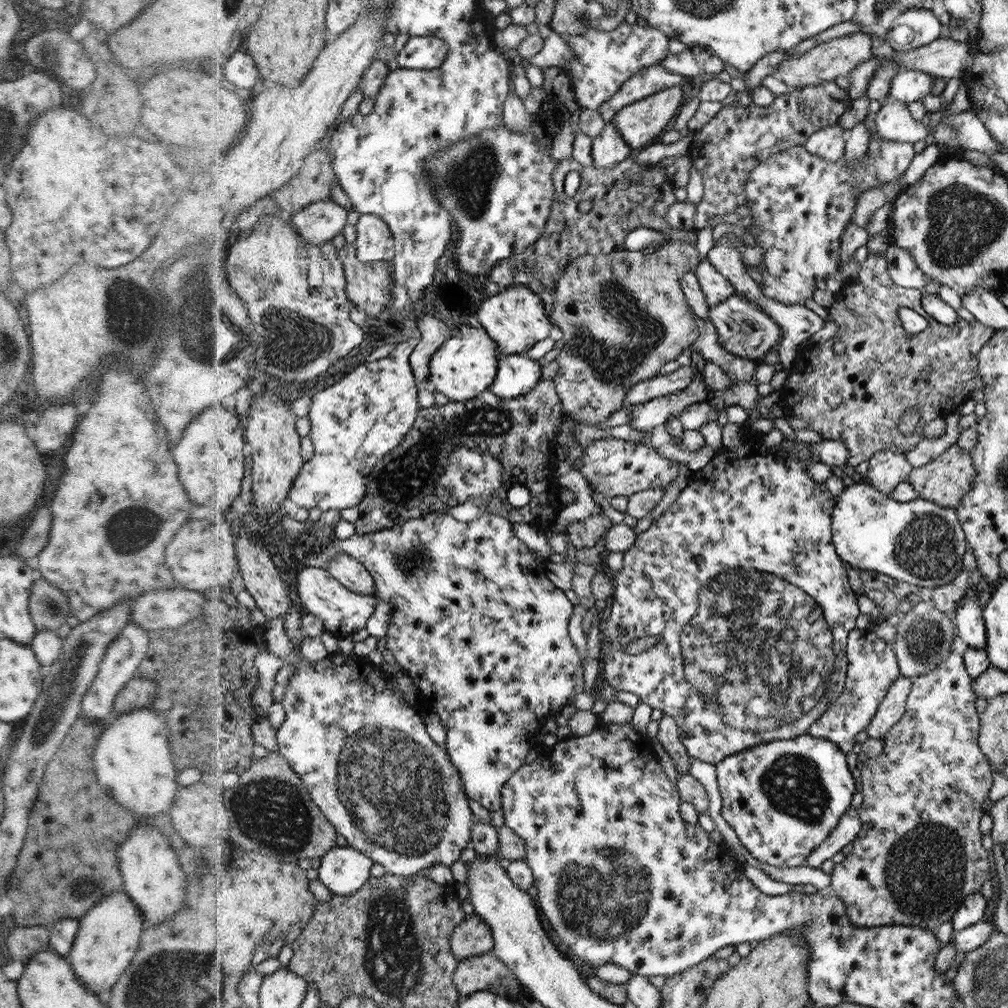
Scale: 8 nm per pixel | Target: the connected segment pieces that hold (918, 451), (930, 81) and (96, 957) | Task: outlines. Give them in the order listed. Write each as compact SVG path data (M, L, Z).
M960 412L950 415L945 419L946 433L942 433L938 438L922 438L918 444L906 450L907 460L914 466L920 468L938 458L944 450L957 442L961 434Z
M911 70L898 72L890 81L889 97L896 98L902 104L921 101L932 92L936 77L926 72Z
M123 888L114 890L108 897L98 901L79 919L79 929L68 955L78 979L96 995L112 988L136 956L145 925L140 907Z

